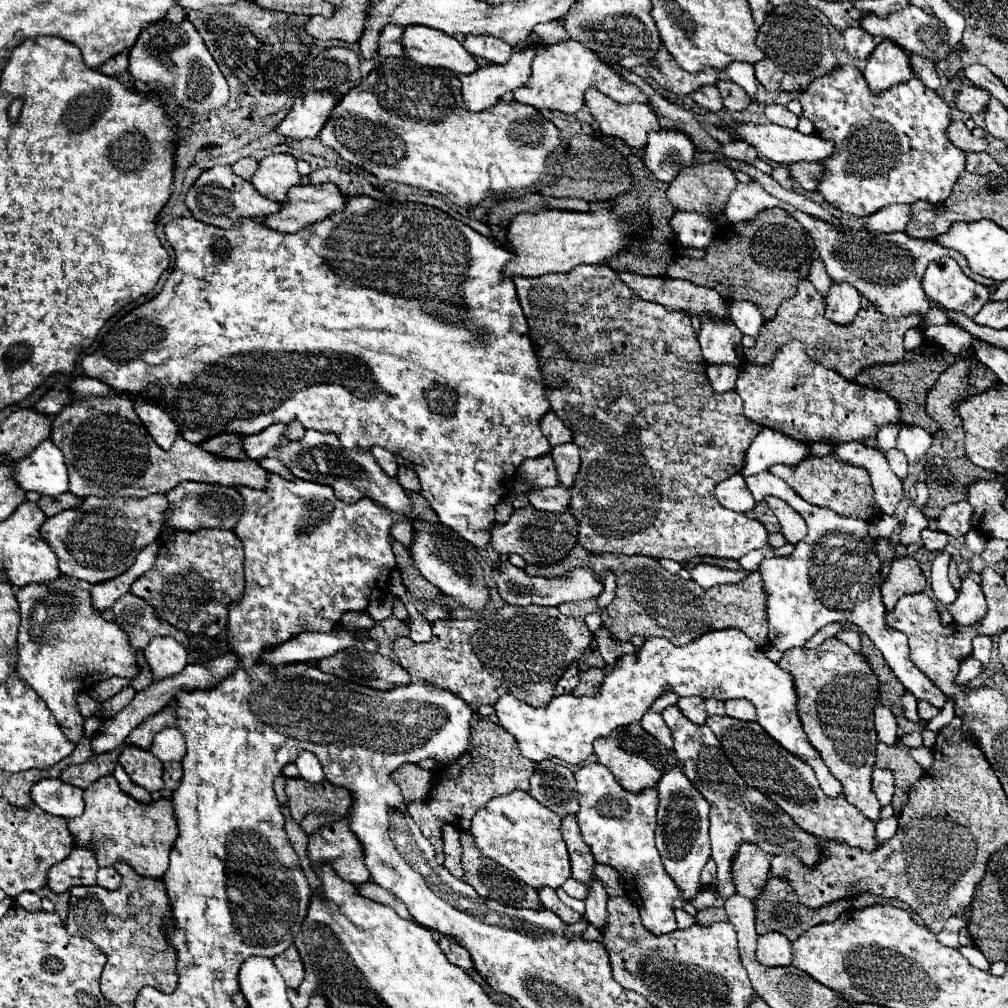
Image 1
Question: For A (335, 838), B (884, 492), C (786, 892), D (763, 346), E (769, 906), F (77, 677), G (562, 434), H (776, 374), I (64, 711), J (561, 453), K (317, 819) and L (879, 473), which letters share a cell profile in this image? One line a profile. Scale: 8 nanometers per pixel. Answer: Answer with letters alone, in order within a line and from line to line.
A
B L
C E
D
F I
G
H
J
K

